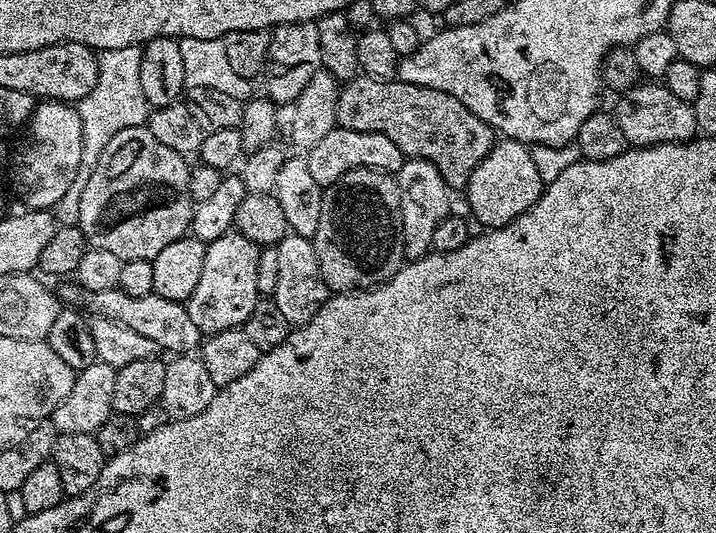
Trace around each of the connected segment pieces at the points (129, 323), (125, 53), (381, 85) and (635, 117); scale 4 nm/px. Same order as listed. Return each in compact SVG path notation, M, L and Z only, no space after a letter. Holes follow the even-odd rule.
M64 282L58 288L58 296L65 305L77 310L89 308L92 316L101 316L110 322L118 322L129 330L151 338L157 349L168 351L168 354L188 354L199 349L202 334L198 326L194 326L187 307L181 301L162 298L155 294L146 297L135 297L123 292L120 288L114 290L86 290L75 282ZM69 283L69 284L68 284Z
M141 45L122 46L118 50L103 50L98 56L98 82L94 90L86 94L75 105L76 112L82 118L82 162L74 174L74 182L66 189L66 194L58 198L54 209L57 225L61 228L74 228L78 225L78 202L82 202L82 190L90 182L90 174L110 138L118 130L142 128L148 123L150 105L142 94L142 48Z
M363 74L356 75L341 87L336 103L336 123L346 130L386 134L386 138L390 138L390 142L394 142L394 146L398 146L398 150L402 150L405 157L413 160L429 160L452 190L467 189L470 174L487 158L498 139L496 129L482 122L478 114L462 106L458 98L442 90L434 90L421 84L408 84L399 78L375 80Z
M641 82L619 97L614 107L618 126L626 134L629 145L634 148L649 148L651 144L684 144L697 135L695 110L691 103L672 94L663 83Z

